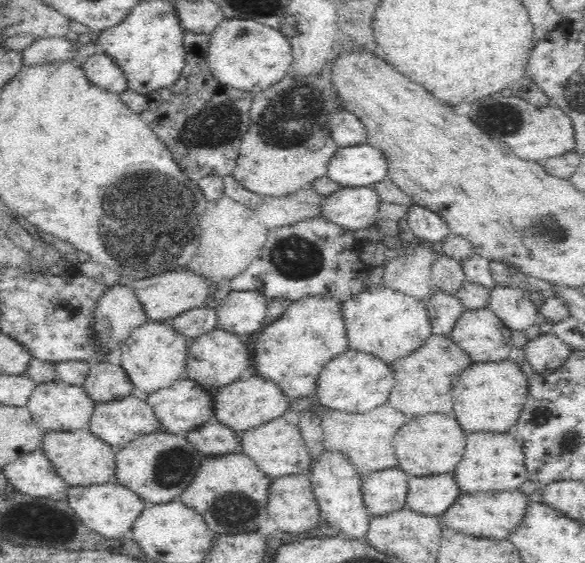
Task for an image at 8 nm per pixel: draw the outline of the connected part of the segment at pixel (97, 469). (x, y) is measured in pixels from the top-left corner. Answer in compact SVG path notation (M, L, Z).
M87 428L72 432L47 431L42 440L42 449L54 463L56 472L70 487L114 483L116 478L116 451L112 445L98 438Z

